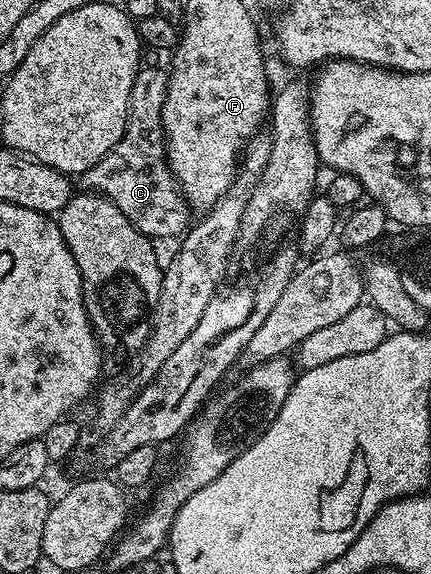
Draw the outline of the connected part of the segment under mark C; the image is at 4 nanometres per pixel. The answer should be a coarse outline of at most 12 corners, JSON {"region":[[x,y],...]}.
{"region":[[140,68],[127,130],[81,176],[152,240],[193,218],[167,163],[166,69]]}

